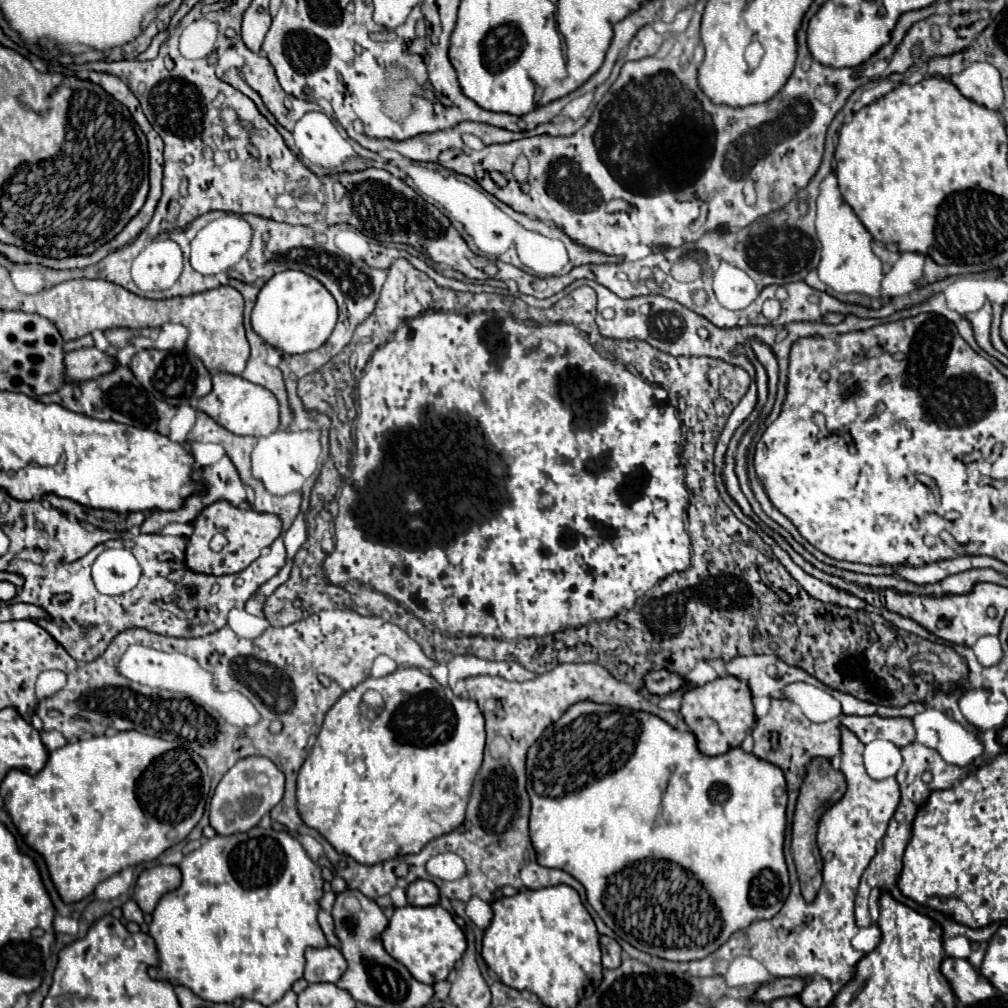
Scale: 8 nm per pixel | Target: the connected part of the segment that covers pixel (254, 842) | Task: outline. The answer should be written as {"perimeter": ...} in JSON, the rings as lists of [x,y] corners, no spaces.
{"perimeter":[[[250,828],[248,832],[232,836],[214,836],[204,840],[198,850],[184,856],[180,870],[182,886],[166,894],[152,914],[150,936],[156,940],[160,956],[158,968],[150,968],[152,978],[184,984],[200,998],[212,1002],[248,998],[270,1006],[302,978],[306,946],[326,946],[322,928],[316,920],[324,884],[320,866],[308,858],[300,842],[288,832]]]}

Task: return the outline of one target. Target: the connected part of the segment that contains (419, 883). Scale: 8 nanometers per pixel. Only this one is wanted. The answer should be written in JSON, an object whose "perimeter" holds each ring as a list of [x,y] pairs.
{"perimeter":[[[416,880],[408,886],[408,904],[414,906],[432,906],[438,904],[438,886],[432,880]]]}

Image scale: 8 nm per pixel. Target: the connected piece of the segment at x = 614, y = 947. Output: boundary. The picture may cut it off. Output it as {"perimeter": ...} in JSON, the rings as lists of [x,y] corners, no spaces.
{"perimeter":[[[600,936],[600,950],[602,950],[602,966],[604,968],[618,968],[622,962],[622,948],[614,938]]]}

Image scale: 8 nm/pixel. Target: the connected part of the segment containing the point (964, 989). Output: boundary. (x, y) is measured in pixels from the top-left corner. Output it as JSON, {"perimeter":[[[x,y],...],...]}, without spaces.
{"perimeter":[[[944,958],[942,962],[942,974],[946,976],[948,984],[952,986],[954,996],[964,1006],[976,1006],[976,1004],[990,1004],[992,1000],[998,1000],[992,984],[982,978],[966,960],[960,958]]]}

